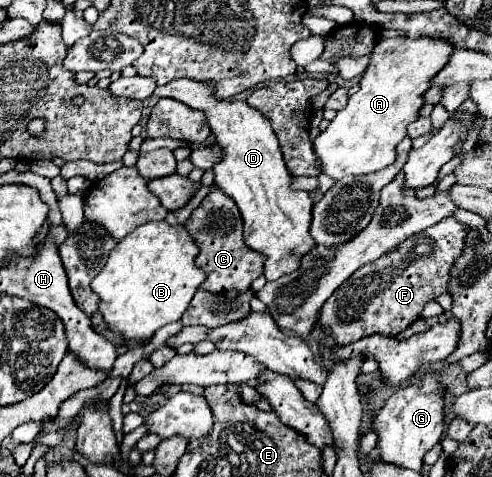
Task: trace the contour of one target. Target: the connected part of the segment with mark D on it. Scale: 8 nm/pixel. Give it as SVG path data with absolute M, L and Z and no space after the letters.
M173 79L173 83L157 87L155 97L171 97L205 113L205 121L215 139L213 145L221 149L221 161L213 165L215 185L237 203L243 215L245 243L267 257L263 275L267 281L275 281L295 271L299 259L315 247L309 235L313 203L305 191L291 189L291 177L269 119L241 99L217 99L213 95L213 83L195 79Z

